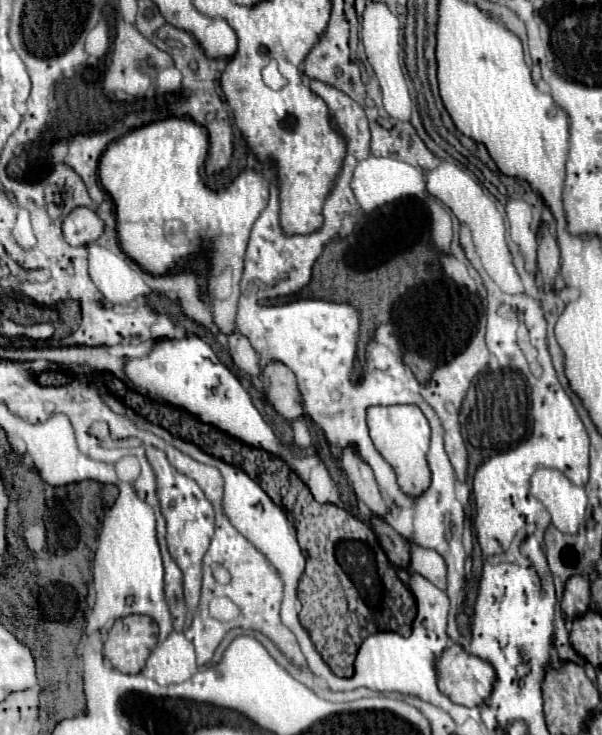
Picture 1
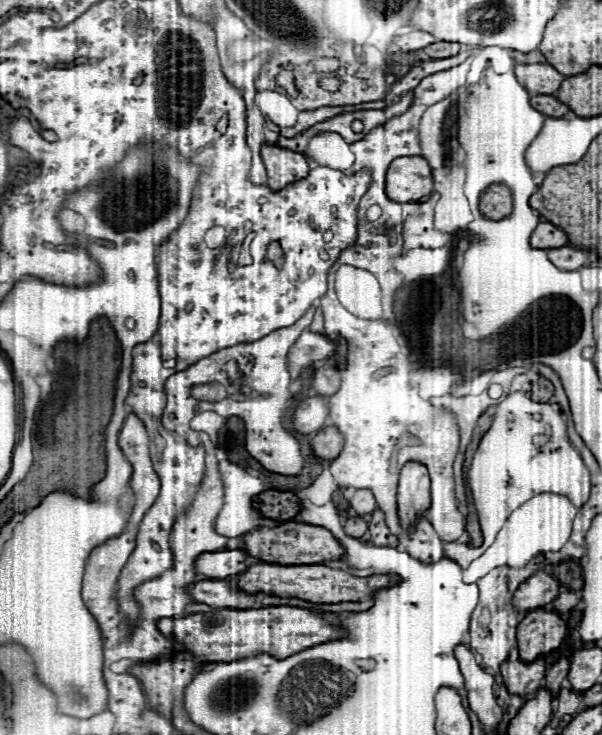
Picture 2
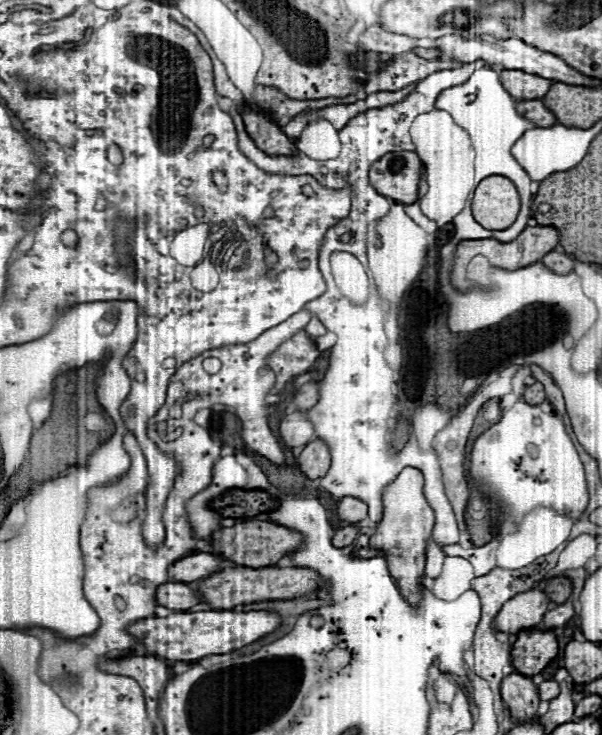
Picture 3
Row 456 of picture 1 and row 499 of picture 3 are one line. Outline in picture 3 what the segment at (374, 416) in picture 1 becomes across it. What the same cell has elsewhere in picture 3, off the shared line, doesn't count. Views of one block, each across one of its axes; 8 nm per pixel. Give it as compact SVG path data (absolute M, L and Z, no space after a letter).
M404 468L398 478L386 486L384 490L384 516L376 526L376 534L370 538L370 546L382 550L388 558L390 574L396 578L402 594L414 604L418 602L422 578L424 578L424 562L426 562L426 544L434 526L434 512L424 498L424 476L418 468Z

